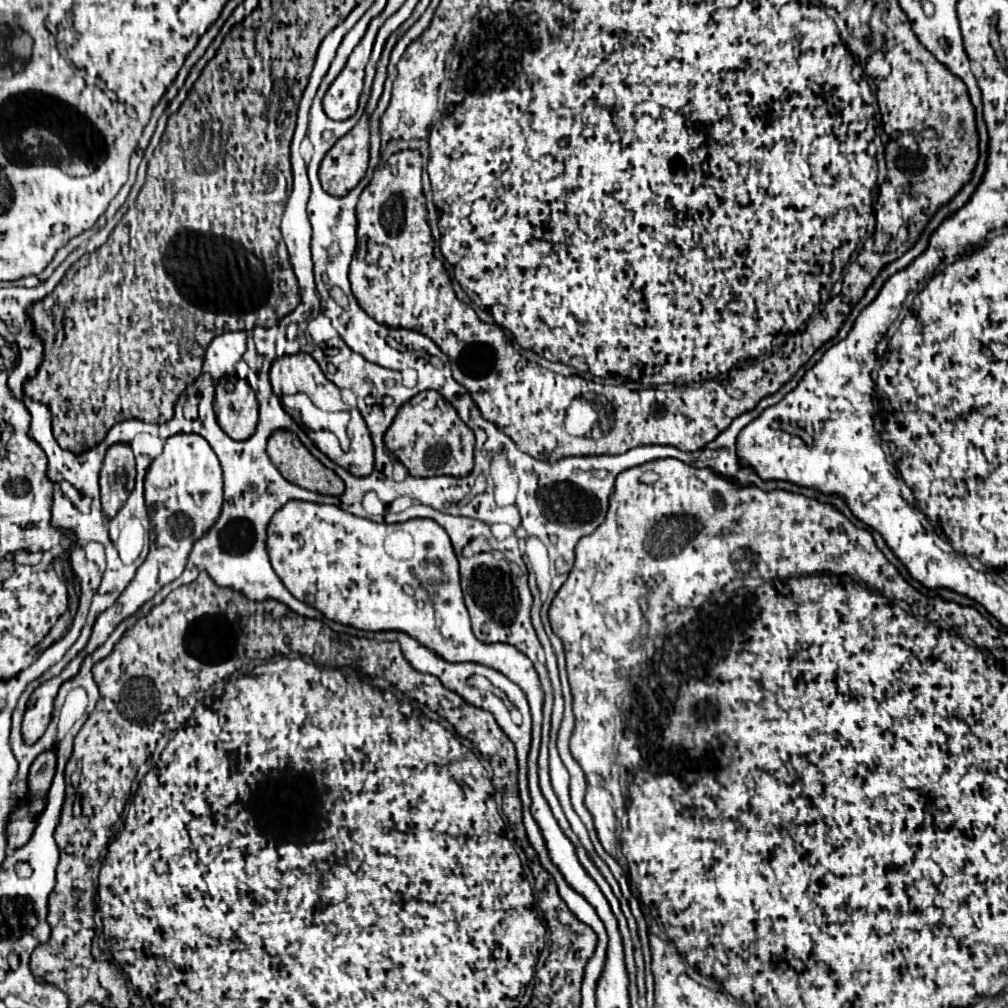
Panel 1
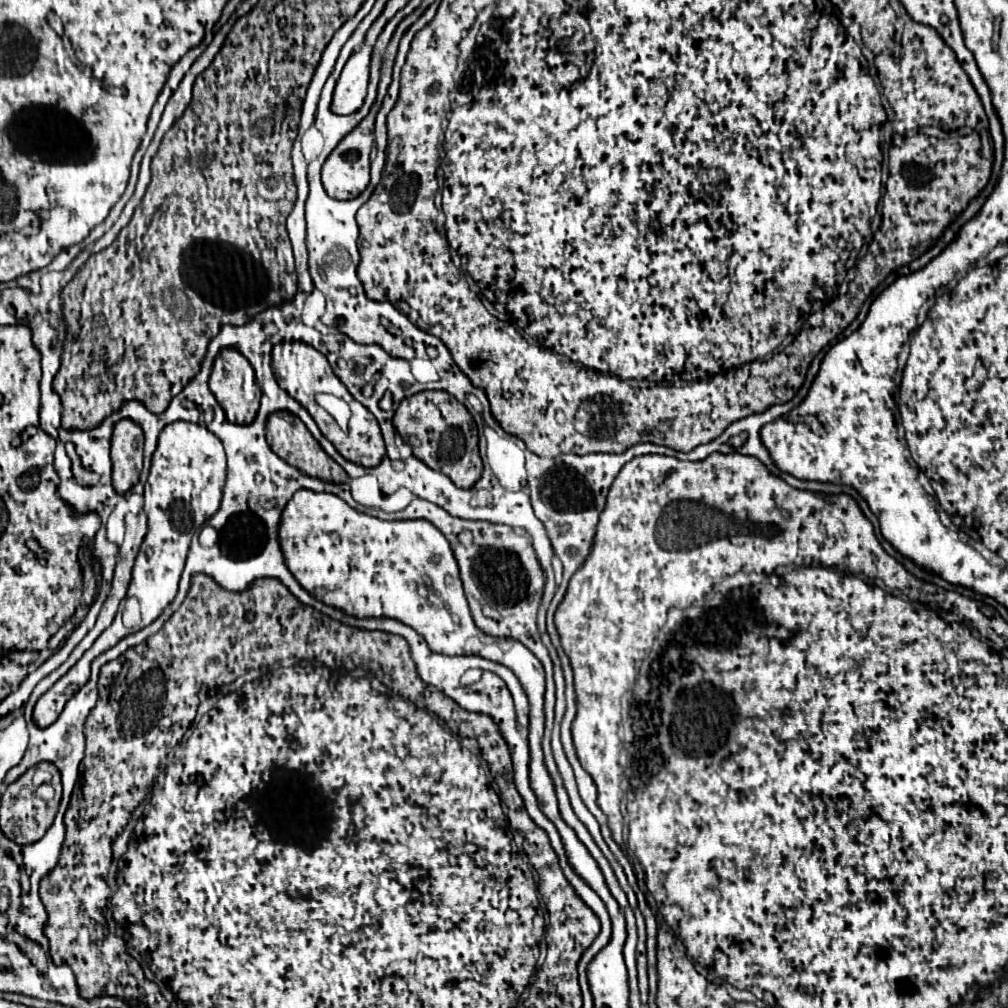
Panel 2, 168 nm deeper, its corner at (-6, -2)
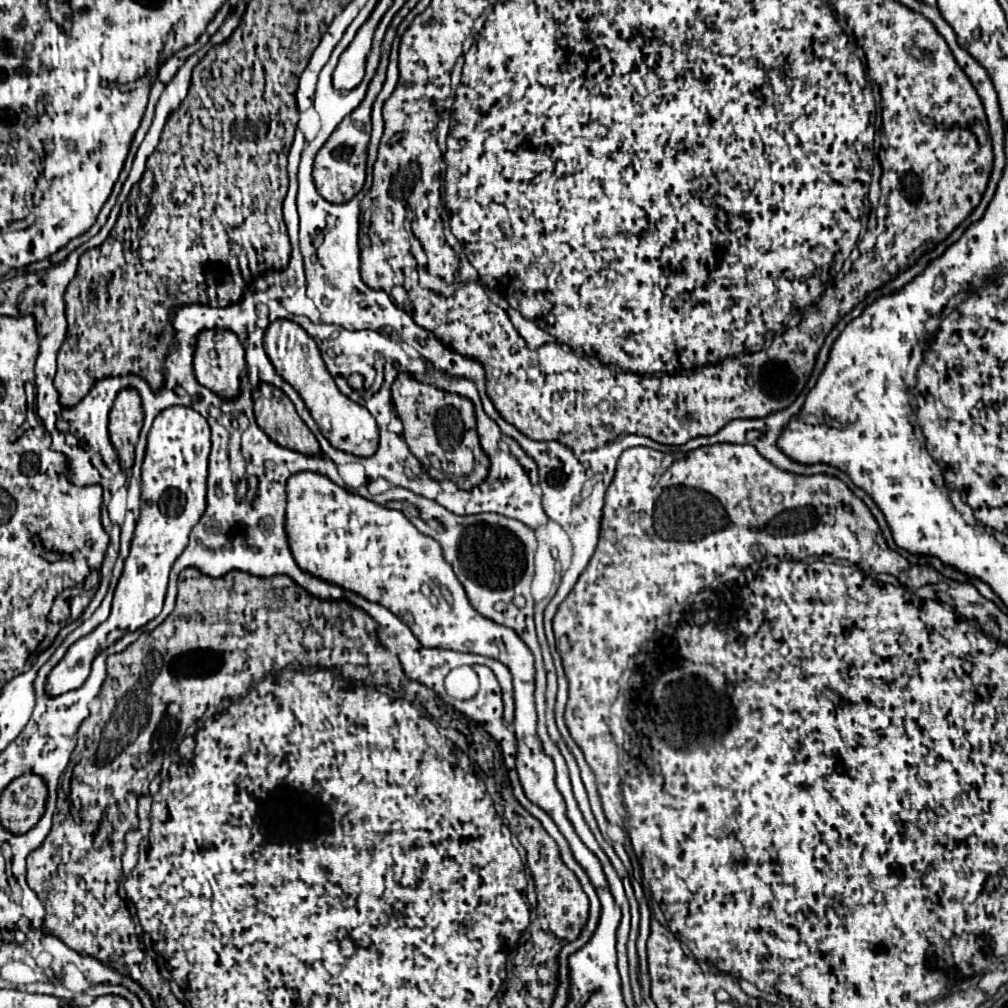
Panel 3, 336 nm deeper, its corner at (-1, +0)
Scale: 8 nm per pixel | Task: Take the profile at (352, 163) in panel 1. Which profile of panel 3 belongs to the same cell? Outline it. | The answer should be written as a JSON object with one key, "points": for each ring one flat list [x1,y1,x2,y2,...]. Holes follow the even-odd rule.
{"points":[[394,19,394,23,388,27,384,41,382,41,382,55,380,55,380,65,378,71,374,75,374,79,368,85,368,93,364,97,364,101,334,129,334,133,330,135,330,139,326,141,326,145,318,151,316,161,314,161,314,183,318,193,330,201,330,203,346,203,350,201,364,185,364,173,366,173,366,149,368,149,368,141,370,141,370,111,372,111,372,103,376,99,376,95,380,93,384,79,386,79,386,65,388,65,388,53,390,53,390,45,392,39,396,35,396,27,398,27,400,19]]}

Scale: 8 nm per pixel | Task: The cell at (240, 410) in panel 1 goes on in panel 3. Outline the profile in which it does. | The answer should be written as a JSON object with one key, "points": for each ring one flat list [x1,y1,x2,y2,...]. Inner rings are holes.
{"points":[[206,329,198,335,194,351,194,371,200,385,210,389,222,399,236,399,242,389,242,379,246,377,244,347,238,337,224,329]]}

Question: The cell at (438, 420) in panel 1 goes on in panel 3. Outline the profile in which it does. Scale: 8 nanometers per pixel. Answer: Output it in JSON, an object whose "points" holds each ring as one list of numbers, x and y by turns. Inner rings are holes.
{"points":[[398,375,392,385,392,403,396,415,400,417,404,431,402,437,408,443,410,451,418,457,422,467,436,481,452,479,460,489,472,489,488,475,488,457,484,455,478,435,474,407,468,399,452,393,444,393,430,385,420,385,412,377],[434,455,440,461,440,467,434,467,430,461]]}

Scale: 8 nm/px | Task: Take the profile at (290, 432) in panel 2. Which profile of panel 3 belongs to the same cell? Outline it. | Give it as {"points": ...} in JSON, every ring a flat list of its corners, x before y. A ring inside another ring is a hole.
{"points":[[260,385,254,393,254,415,256,415,256,423,258,427,280,447,284,449,292,449,304,455,318,455,320,453,320,445,316,441,316,437,312,435,312,431,306,427,306,423,298,417,292,401,276,387,272,385]]}

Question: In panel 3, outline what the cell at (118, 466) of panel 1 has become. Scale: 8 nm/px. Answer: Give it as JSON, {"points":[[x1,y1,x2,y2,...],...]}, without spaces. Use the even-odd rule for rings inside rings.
{"points":[[132,389,118,393,114,407,110,411,108,433,118,453,122,471,130,469,134,463,134,445,142,429,142,419,144,419,144,413,142,413,142,403,138,393,134,393]]}

